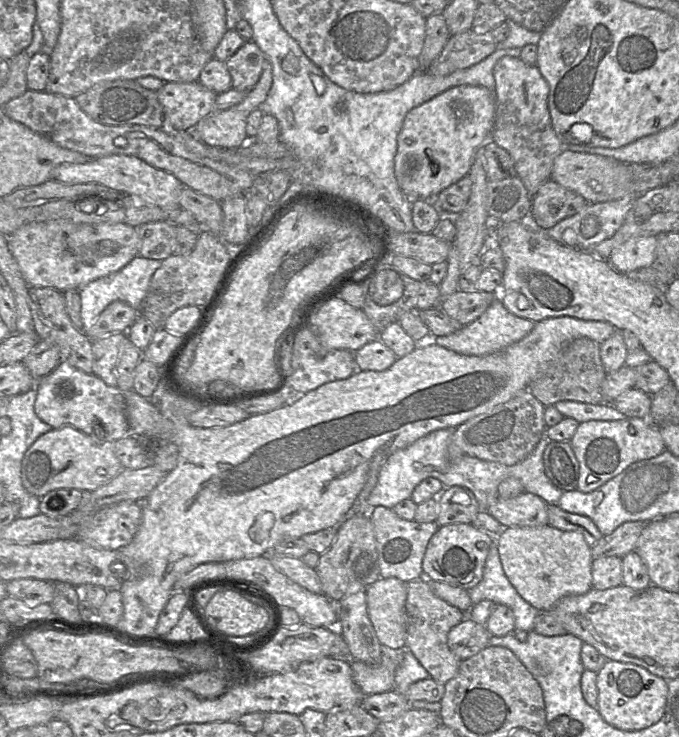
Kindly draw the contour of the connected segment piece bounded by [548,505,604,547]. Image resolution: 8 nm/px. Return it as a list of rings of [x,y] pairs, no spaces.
[[[548,505],[548,525],[581,533],[591,547],[604,537],[590,518],[566,512],[558,505]]]

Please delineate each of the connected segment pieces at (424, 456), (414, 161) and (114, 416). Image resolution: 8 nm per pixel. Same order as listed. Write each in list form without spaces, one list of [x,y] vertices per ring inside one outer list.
[[[445,428],[433,431],[426,436],[418,439],[406,448],[394,452],[382,466],[379,471],[377,483],[367,499],[367,506],[370,509],[377,506],[384,506],[392,509],[396,504],[405,499],[409,499],[415,487],[426,478],[436,478],[443,485],[444,489],[460,486],[469,489],[475,496],[480,510],[487,511],[490,506],[495,504],[499,499],[499,485],[508,478],[513,477],[507,475],[511,473],[511,466],[507,466],[498,462],[484,461],[475,457],[463,455],[459,458],[452,458],[449,454],[449,442],[455,428]]]
[[[461,85],[447,89],[410,110],[397,137],[394,174],[402,192],[412,201],[434,201],[444,189],[469,172],[476,151],[489,139],[496,102],[492,90]]]
[[[62,360],[48,375],[36,381],[37,393],[34,411],[39,419],[49,424],[52,429],[65,426],[74,427],[100,442],[115,442],[130,434],[130,425],[126,416],[125,394],[116,387],[111,387],[94,374],[86,374]]]

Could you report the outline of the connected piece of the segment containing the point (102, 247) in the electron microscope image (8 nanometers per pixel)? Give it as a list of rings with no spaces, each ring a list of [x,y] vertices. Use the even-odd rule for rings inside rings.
[[[52,220],[26,224],[8,236],[9,250],[29,287],[53,288],[60,292],[79,290],[98,278],[125,267],[139,255],[140,238],[136,228],[123,223],[76,224],[69,220]]]

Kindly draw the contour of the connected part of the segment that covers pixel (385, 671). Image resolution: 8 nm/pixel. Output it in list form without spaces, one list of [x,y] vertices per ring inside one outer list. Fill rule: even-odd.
[[[381,646],[381,659],[378,665],[367,665],[352,660],[352,677],[364,696],[389,692],[395,689],[395,674],[402,661],[403,648],[392,649]]]

